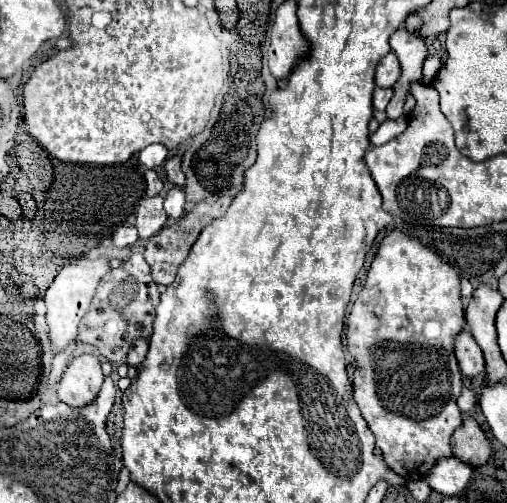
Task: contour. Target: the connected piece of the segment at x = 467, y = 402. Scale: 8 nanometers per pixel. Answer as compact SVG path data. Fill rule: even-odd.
M463 387L463 389L461 389L461 395L457 397L457 405L459 405L459 409L461 409L461 411L469 411L469 409L475 407L475 403L477 403L475 393L473 393L471 389Z

